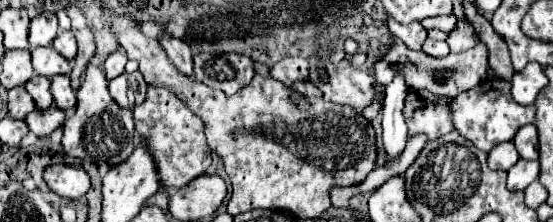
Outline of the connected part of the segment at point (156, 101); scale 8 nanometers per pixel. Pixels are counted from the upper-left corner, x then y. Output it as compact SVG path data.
M148 88L146 100L134 106L136 132L156 162L160 184L164 188L184 188L190 180L204 174L210 166L210 148L204 140L204 124L166 88Z

